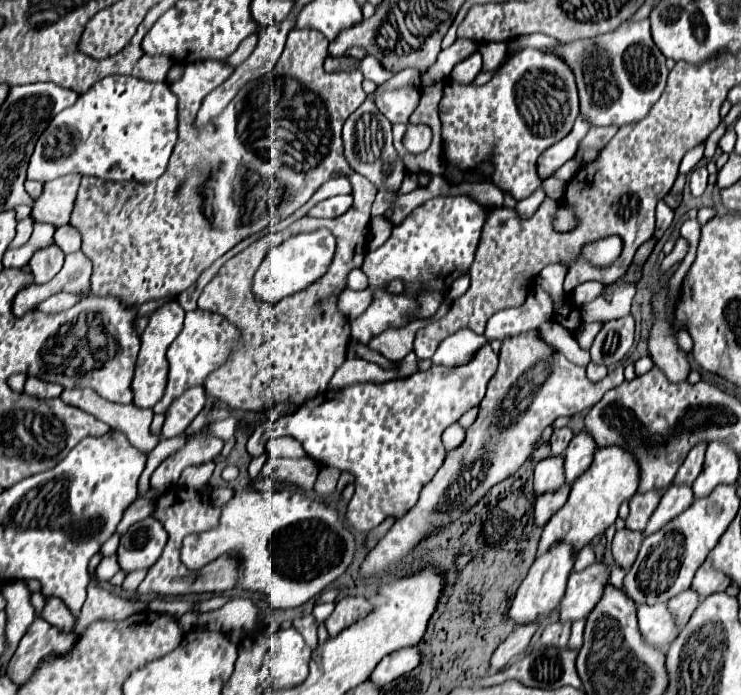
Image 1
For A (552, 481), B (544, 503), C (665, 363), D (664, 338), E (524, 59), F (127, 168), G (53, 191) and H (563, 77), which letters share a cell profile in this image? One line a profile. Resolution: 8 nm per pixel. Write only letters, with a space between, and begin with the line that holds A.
A
B
C D
E H
F
G

